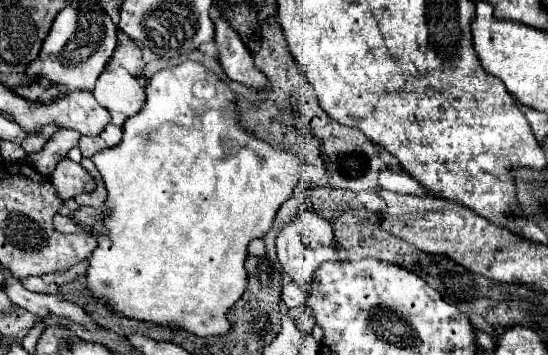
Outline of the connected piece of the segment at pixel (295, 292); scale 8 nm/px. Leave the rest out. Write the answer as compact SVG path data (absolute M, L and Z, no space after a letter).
M294 281L284 285L284 289L282 289L282 301L286 303L286 307L300 307L300 305L304 305L304 297L306 297L304 289L300 285L296 285Z

